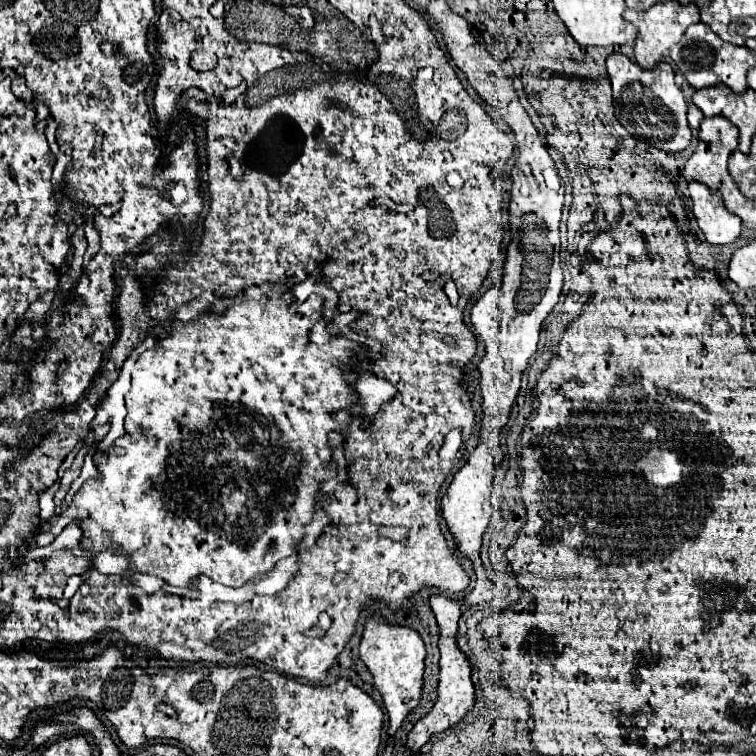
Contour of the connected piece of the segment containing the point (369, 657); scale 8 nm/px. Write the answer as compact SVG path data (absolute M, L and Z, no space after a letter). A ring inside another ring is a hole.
M371 618L365 626L365 634L361 638L361 660L369 668L375 680L375 688L383 696L383 704L389 718L387 746L392 751L394 735L405 716L419 706L421 688L423 688L423 672L425 672L425 646L421 636L405 626L389 626L379 618Z

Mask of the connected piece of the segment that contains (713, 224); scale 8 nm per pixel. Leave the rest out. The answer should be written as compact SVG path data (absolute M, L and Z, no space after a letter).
M689 182L689 192L693 200L693 214L707 242L711 244L731 244L741 234L741 218L731 214L719 192L711 192L705 184Z

